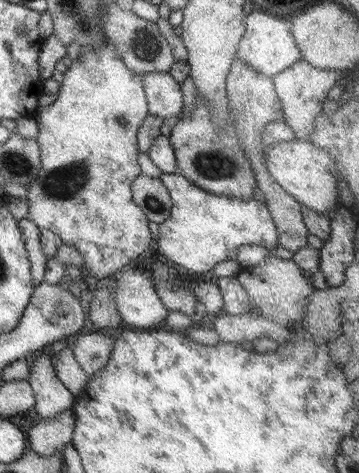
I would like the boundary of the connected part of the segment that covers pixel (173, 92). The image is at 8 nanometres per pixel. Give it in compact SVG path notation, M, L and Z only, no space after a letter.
M169 72L142 74L149 114L158 118L179 116L183 110L181 85Z

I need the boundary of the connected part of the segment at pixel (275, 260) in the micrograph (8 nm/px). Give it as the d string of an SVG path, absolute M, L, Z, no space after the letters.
M274 253L267 256L263 264L244 266L235 277L249 295L250 304L258 312L286 328L303 318L316 289L307 274L292 259L282 259Z

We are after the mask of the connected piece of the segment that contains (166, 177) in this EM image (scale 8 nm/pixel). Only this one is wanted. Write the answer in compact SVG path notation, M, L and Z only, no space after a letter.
M179 172L162 173L159 179L171 196L172 208L170 216L159 224L154 250L181 270L200 277L216 264L236 259L241 246L258 245L272 252L278 248L279 234L265 202L210 194L188 182Z

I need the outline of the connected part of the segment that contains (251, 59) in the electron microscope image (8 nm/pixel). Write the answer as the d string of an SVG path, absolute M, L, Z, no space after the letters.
M252 12L245 17L245 20L246 30L236 52L236 56L242 62L248 63L266 76L274 77L303 58L291 29L288 30L288 26L284 26L284 20L264 12Z

